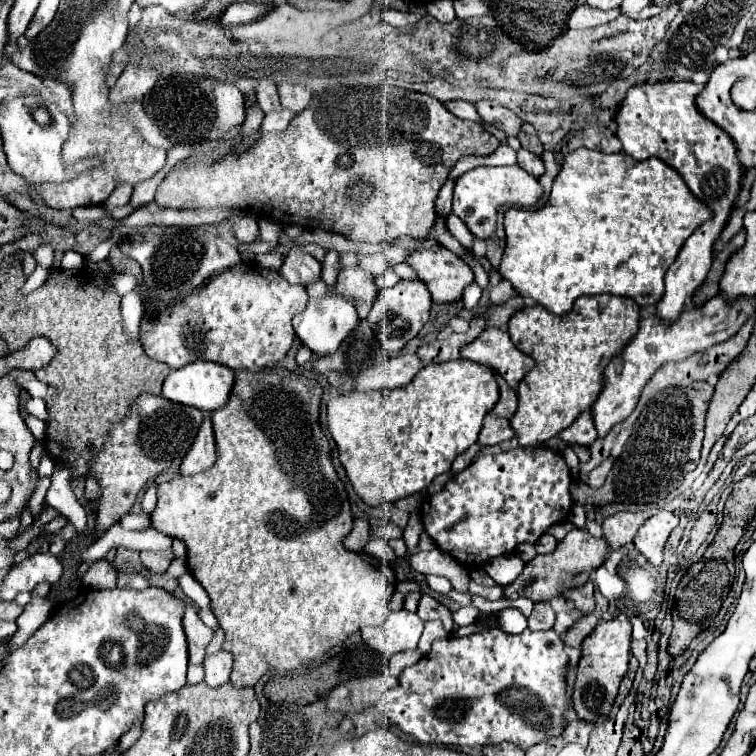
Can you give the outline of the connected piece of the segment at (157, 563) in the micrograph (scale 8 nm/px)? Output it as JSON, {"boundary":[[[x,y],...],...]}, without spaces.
{"boundary":[[[142,552],[140,558],[142,558],[142,564],[144,564],[150,572],[154,572],[154,574],[166,572],[166,568],[170,566],[170,562],[174,560],[172,554],[162,554],[162,552]]]}

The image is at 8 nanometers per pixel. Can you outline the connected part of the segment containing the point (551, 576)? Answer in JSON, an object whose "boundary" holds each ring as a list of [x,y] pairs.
{"boundary":[[[574,528],[566,534],[562,542],[558,542],[554,552],[538,554],[532,562],[528,562],[522,570],[522,574],[510,584],[504,586],[506,598],[532,598],[534,602],[550,602],[556,596],[562,596],[570,588],[578,588],[588,582],[588,576],[602,566],[604,554],[608,550],[608,544],[604,538],[594,538],[582,528]]]}

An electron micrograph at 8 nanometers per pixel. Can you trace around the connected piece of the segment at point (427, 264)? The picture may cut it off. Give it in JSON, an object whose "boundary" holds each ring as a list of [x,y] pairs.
{"boundary":[[[440,248],[438,252],[416,252],[408,258],[408,262],[416,268],[418,278],[424,280],[432,300],[438,304],[458,302],[464,288],[474,282],[474,272],[470,266],[446,248]]]}

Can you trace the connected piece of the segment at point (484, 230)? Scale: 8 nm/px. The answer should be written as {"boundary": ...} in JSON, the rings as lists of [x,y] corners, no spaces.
{"boundary":[[[480,166],[464,172],[454,188],[454,208],[452,212],[466,222],[476,238],[490,238],[496,232],[496,214],[502,206],[534,206],[542,196],[540,182],[524,172],[520,166]]]}

